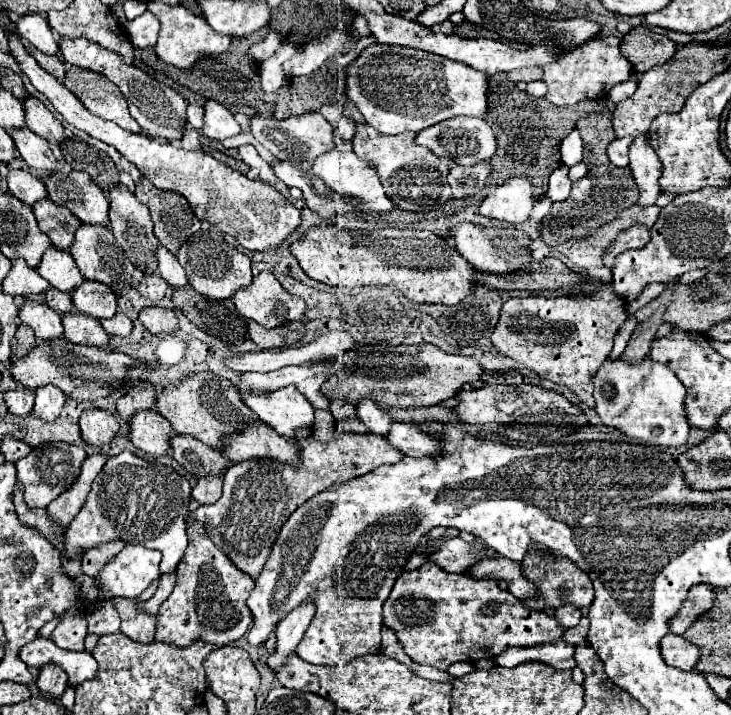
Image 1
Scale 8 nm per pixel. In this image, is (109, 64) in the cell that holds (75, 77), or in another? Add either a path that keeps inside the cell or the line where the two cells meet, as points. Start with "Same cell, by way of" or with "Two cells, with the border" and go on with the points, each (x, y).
Two cells, with the border (66, 64), (97, 72), (116, 84), (127, 100), (132, 118), (140, 125), (143, 133)

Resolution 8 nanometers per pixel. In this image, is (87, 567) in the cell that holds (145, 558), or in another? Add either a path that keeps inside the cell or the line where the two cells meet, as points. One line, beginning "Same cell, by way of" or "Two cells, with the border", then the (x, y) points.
Two cells, with the border (95, 577), (98, 577), (103, 567), (122, 551), (125, 544)

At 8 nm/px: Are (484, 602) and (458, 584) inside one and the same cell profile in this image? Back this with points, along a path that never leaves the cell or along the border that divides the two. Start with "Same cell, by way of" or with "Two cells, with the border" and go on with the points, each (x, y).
Same cell, by way of (462, 584)

